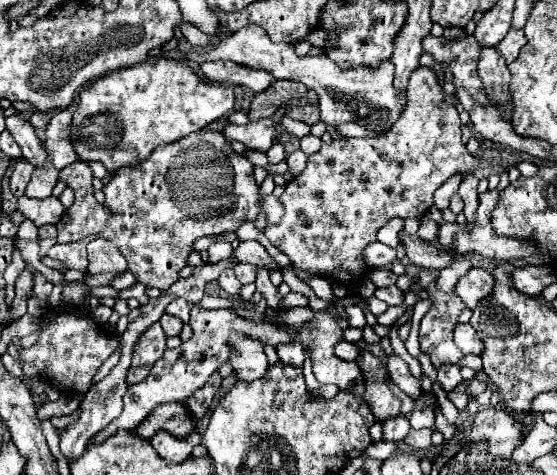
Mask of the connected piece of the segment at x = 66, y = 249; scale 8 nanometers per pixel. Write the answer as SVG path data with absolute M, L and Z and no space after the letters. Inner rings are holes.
M88 238L71 243L55 244L47 252L47 256L65 262L67 268L75 268L75 270L85 272L85 268L87 268L87 244Z

